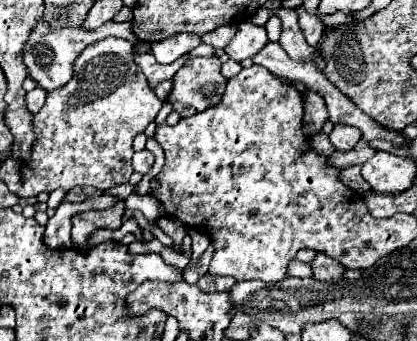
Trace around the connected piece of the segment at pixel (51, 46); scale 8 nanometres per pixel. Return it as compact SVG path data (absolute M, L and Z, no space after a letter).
M108 21L104 23L102 27L98 27L96 31L84 31L80 27L76 29L54 29L38 39L30 39L26 41L24 45L24 65L28 67L28 73L30 77L40 85L44 87L46 91L50 89L58 89L62 85L66 85L70 79L72 79L72 63L74 59L92 43L100 41L102 37L122 37L126 41L130 41L132 45L138 41L136 35L132 33L130 29L130 23L114 23L114 21Z

